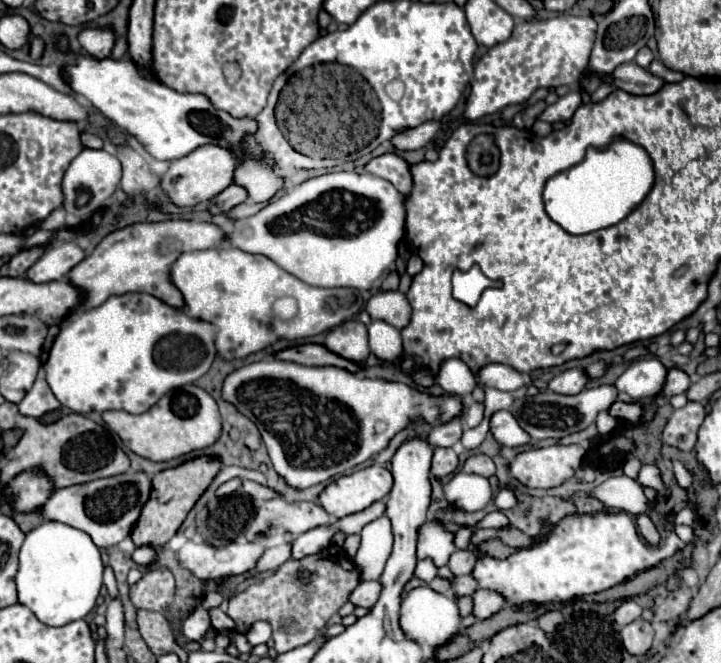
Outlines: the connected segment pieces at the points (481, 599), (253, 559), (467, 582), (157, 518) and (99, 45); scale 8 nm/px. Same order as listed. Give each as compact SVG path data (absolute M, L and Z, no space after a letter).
M479 588L479 590L473 594L473 602L475 602L473 614L475 614L479 620L491 618L493 614L497 614L497 612L507 604L507 600L505 600L499 592L495 592L495 590L483 590L483 588Z
M189 540L179 550L179 562L197 578L211 580L251 570L263 552L265 548L261 542L211 546L207 542Z
M469 574L469 576L459 576L453 580L453 592L457 596L471 596L477 590L477 580Z
M201 456L187 460L177 468L169 468L155 474L151 480L151 496L141 508L141 516L131 530L131 540L135 542L135 546L153 546L153 548L165 546L169 538L179 530L179 526L183 524L183 520L187 518L189 510L195 506L199 496L207 490L219 468L221 468L219 458Z
M85 28L79 34L79 42L85 52L89 52L95 58L107 58L111 56L111 50L115 46L115 32L113 28Z

